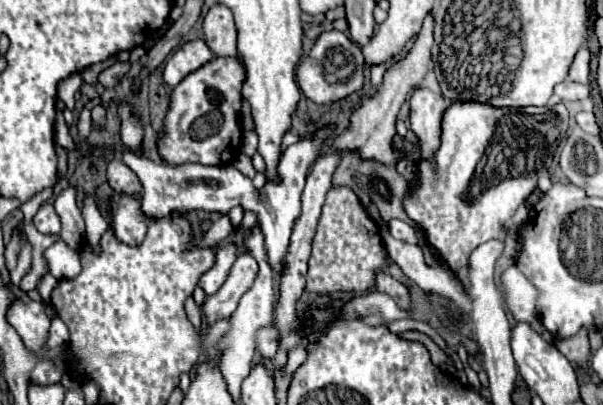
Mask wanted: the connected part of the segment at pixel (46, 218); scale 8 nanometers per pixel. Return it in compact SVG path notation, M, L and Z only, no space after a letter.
M49 203L41 205L41 209L37 211L33 223L35 223L35 227L37 227L41 233L59 233L59 231L61 231L59 215L55 213L53 205L49 205Z

